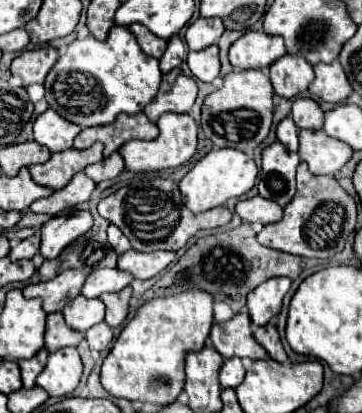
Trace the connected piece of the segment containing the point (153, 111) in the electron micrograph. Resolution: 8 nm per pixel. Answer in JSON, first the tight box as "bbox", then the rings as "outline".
{"bbox":[144,68,198,122],"outline":[[[174,68],[172,72],[164,74],[160,90],[154,100],[144,108],[144,114],[150,118],[150,122],[156,122],[164,112],[190,112],[196,94],[198,88],[194,78],[184,74],[182,68]]]}

